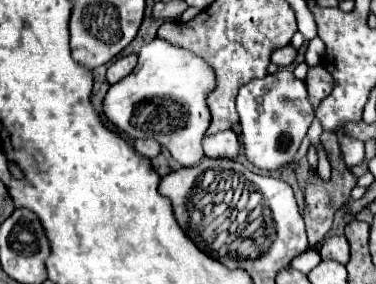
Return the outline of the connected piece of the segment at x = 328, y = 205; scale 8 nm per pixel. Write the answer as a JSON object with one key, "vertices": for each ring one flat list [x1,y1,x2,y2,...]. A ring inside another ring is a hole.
{"vertices":[[334,131,322,133,322,145,328,151,328,161,332,165,332,177,330,177,330,181,322,181,318,177,318,173,316,173,318,151,316,151,316,147,310,147,312,155,308,153,308,163,310,163,310,169,314,171,314,175,312,175,312,179,308,179,306,189,304,189,304,221,306,221,306,231,308,231,308,249,314,249,318,243,322,243,322,239,326,237,326,233,332,227,334,213,350,199,350,191,354,189,354,185,358,181,358,177,352,173,352,169,342,161,340,143,338,143,338,137,336,137]]}

